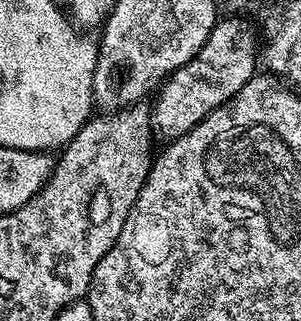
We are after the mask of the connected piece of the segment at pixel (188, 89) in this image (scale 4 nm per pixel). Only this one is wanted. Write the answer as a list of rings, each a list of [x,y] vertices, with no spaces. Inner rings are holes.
[[[220,18],[215,28],[209,33],[205,45],[197,49],[193,61],[189,61],[181,69],[177,69],[172,75],[167,76],[165,82],[158,88],[159,100],[155,103],[155,112],[150,112],[149,123],[154,134],[163,138],[163,141],[180,139],[185,133],[193,130],[201,120],[209,117],[213,109],[225,105],[225,101],[232,99],[247,82],[257,74],[257,51],[255,55],[255,31],[243,19]]]

